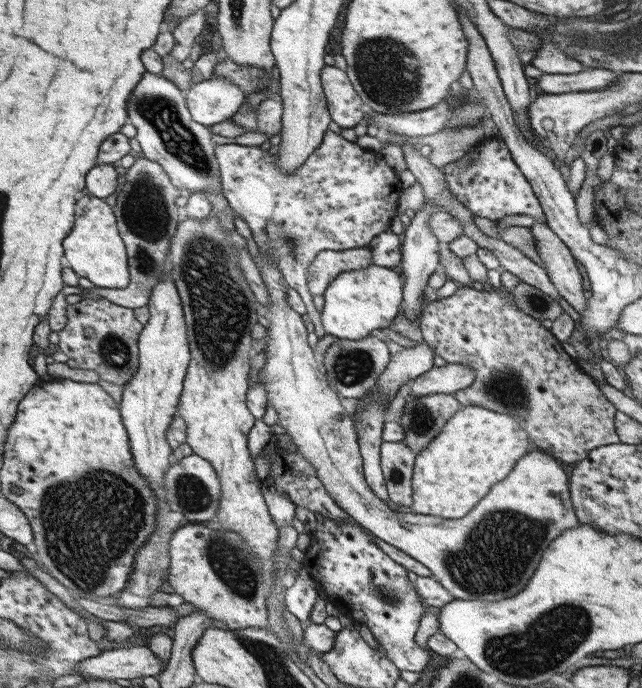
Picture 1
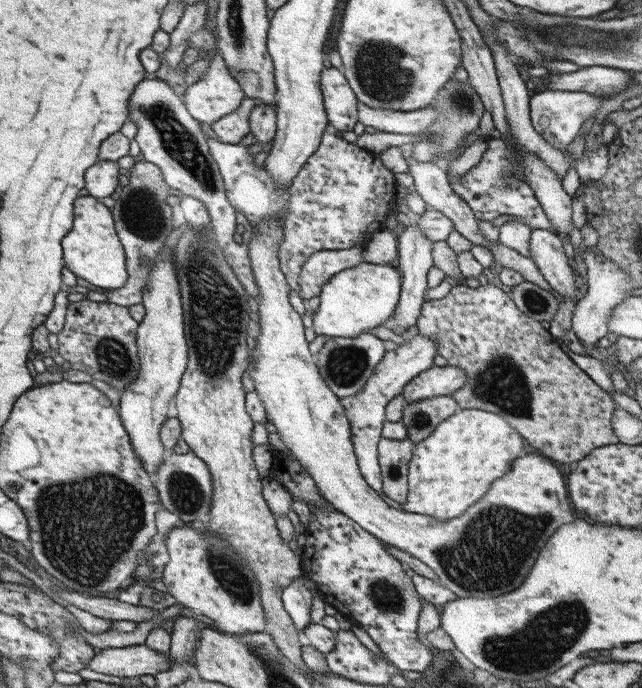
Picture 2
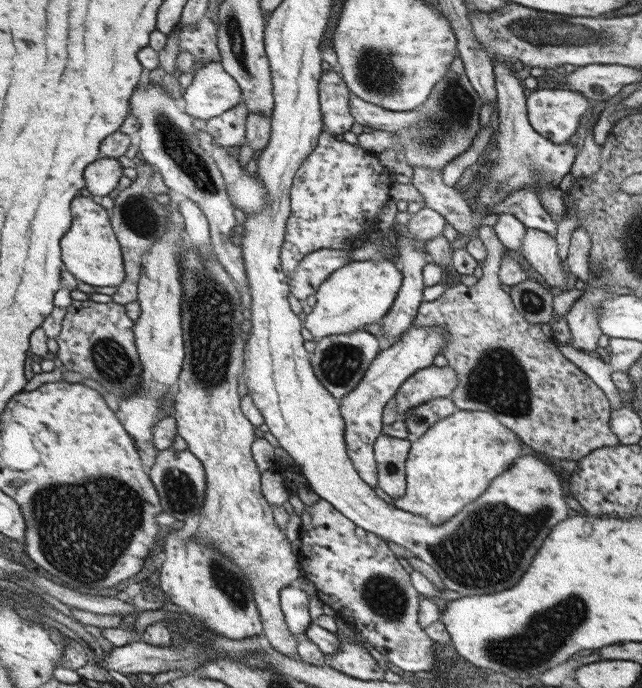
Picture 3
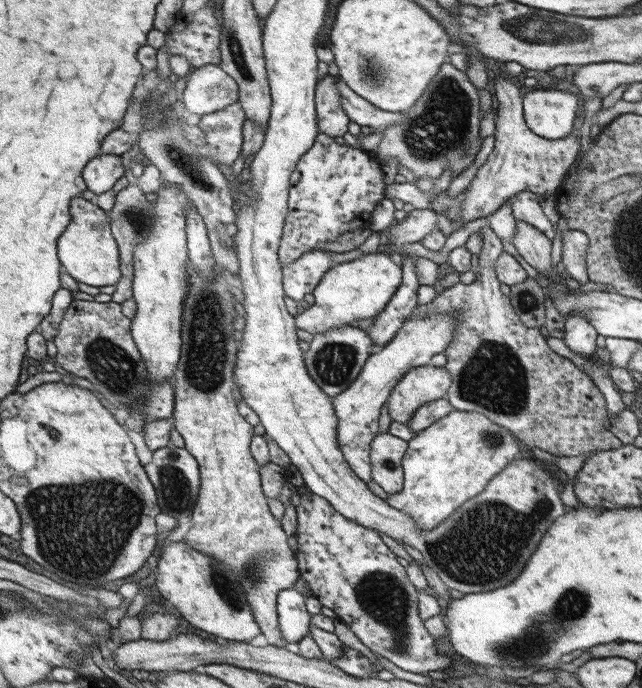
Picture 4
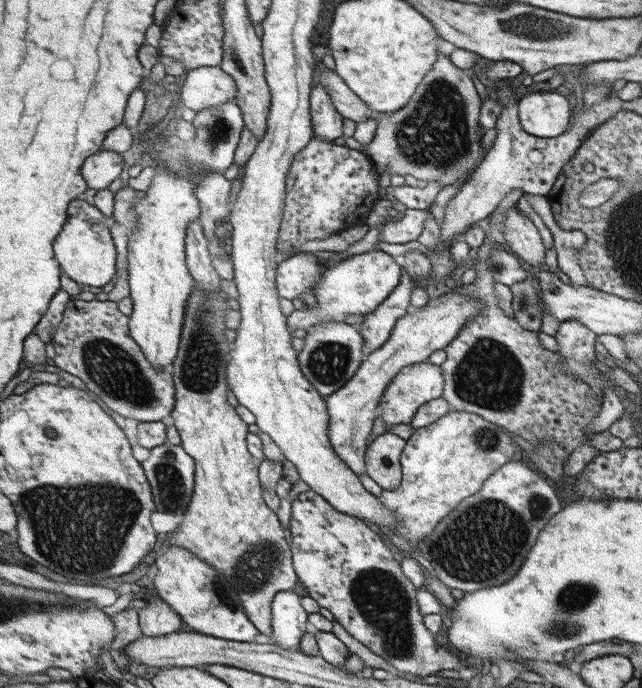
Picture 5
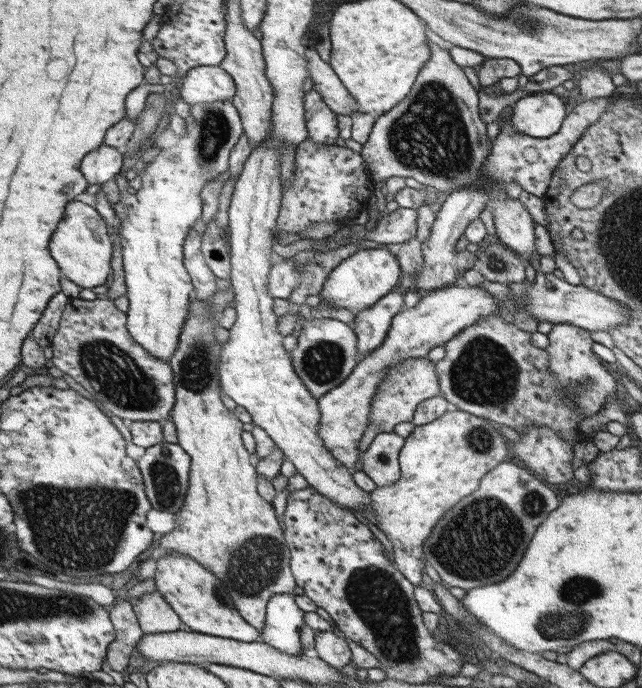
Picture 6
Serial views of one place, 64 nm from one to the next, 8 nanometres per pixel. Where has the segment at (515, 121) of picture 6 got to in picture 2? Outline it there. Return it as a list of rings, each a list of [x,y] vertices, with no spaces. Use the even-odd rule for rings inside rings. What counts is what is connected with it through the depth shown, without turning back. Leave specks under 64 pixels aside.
[[[547,89],[545,92],[534,94],[530,101],[530,114],[533,128],[536,129],[546,141],[558,150],[566,150],[572,144],[578,133],[582,132],[582,125],[588,118],[596,116],[600,110],[602,98],[586,94],[586,92],[556,91]]]

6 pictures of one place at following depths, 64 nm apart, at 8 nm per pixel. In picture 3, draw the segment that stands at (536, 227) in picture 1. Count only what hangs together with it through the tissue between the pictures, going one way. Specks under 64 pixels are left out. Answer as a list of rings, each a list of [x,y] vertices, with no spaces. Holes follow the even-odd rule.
[[[527,228],[520,254],[556,292],[567,290],[566,280],[569,272],[564,271],[564,261],[558,257],[556,237],[540,229]]]

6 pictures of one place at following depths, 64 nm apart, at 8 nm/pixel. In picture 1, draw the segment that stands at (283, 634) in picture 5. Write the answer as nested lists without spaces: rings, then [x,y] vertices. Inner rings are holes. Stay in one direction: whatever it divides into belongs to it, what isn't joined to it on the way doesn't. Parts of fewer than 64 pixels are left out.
[[[305,567],[297,577],[294,586],[287,590],[288,610],[300,622],[308,626],[310,624],[310,612],[316,604],[318,592],[316,592],[316,582],[310,578],[310,570]]]

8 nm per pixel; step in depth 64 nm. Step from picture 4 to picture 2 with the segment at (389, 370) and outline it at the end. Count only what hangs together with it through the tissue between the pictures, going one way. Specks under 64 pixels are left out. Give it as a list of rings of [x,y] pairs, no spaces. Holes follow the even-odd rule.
[[[417,329],[406,334],[405,343],[398,346],[396,350],[387,352],[385,358],[379,362],[375,374],[362,391],[352,395],[352,407],[346,410],[351,422],[351,432],[355,444],[355,455],[358,456],[362,476],[376,489],[378,494],[384,492],[384,476],[382,476],[380,465],[379,442],[384,433],[386,405],[392,398],[404,391],[415,376],[422,374],[434,366],[434,357],[437,355],[438,347],[429,336],[420,334]]]

